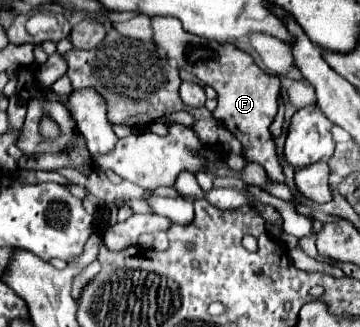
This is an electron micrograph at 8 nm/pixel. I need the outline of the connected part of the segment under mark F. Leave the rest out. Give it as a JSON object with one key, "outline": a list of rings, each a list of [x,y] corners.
{"outline":[[[151,18],[153,40],[159,48],[165,50],[167,58],[179,68],[195,74],[203,84],[211,86],[217,92],[217,108],[213,118],[219,120],[229,132],[237,136],[243,144],[243,156],[247,162],[257,162],[265,168],[265,174],[271,182],[285,182],[283,166],[275,150],[273,136],[269,126],[277,114],[277,96],[279,96],[279,78],[265,74],[247,52],[237,50],[235,46],[219,46],[195,34],[183,30],[177,18]]]}

